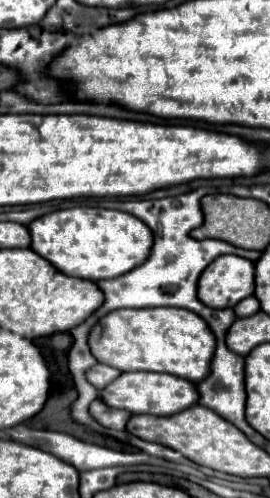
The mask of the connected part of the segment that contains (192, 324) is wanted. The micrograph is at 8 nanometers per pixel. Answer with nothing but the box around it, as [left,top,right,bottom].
[89,308,215,382]

